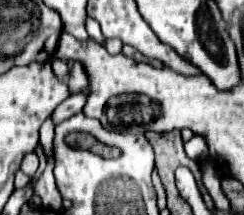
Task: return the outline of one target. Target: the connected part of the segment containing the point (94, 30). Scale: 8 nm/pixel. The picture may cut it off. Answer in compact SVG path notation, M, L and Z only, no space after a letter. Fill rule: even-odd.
M88 17L88 21L86 21L86 25L88 25L88 27L86 27L86 29L88 29L88 35L90 35L90 37L92 37L96 43L104 45L104 43L106 43L106 37L102 35L100 25L98 25L94 19L90 19L90 17Z

